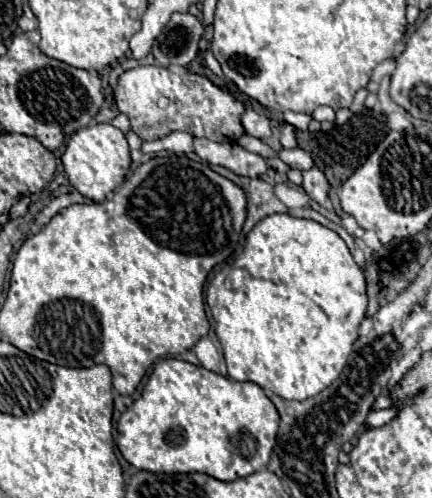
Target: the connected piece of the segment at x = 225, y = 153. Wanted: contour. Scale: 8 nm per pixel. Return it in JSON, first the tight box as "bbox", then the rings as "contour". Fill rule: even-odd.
{"bbox":[194,136,268,178],"contour":[[[194,136],[194,150],[202,160],[210,164],[220,164],[234,174],[248,178],[260,178],[268,168],[266,160],[260,154],[248,152],[234,142],[212,142],[208,138]]]}

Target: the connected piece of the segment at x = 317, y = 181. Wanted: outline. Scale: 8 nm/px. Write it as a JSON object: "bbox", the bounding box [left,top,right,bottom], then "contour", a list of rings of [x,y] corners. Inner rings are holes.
{"bbox":[302,166,330,206],"contour":[[[316,166],[310,168],[310,170],[306,170],[306,172],[302,172],[302,176],[304,176],[302,188],[306,190],[306,194],[314,202],[318,202],[320,206],[324,206],[326,200],[328,200],[328,190],[330,190],[330,184],[328,184],[326,176]]]}

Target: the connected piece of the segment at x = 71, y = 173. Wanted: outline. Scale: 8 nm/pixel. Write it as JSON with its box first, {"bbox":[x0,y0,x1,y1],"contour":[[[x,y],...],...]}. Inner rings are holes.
{"bbox":[62,124,130,202],"contour":[[[94,124],[78,130],[68,138],[66,152],[62,154],[62,164],[70,184],[86,198],[94,202],[104,202],[106,196],[122,184],[130,170],[130,150],[126,136],[112,124]]]}

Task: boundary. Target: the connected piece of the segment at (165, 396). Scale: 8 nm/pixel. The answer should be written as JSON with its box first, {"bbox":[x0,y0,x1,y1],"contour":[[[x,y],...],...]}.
{"bbox":[118,360,278,482],"contour":[[[160,360],[142,396],[118,420],[118,450],[138,470],[204,472],[232,482],[262,470],[276,444],[278,412],[254,382],[236,382],[184,360]]]}

